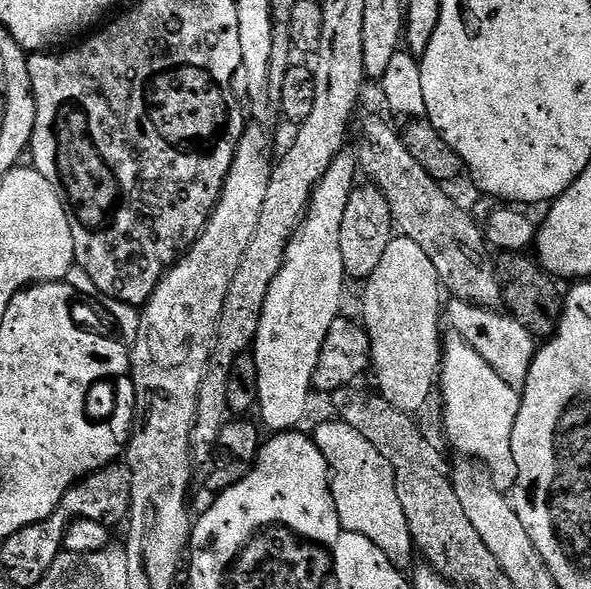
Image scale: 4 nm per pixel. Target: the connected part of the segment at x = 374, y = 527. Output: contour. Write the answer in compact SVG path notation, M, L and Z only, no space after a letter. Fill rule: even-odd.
M339 420L322 423L317 428L316 434L314 433L314 441L328 465L328 477L332 480L332 499L340 523L346 530L366 536L366 540L382 548L390 564L397 566L401 572L407 571L413 565L414 543L406 520L406 512L402 508L402 500L398 500L396 477L394 468L390 468L390 460L386 460L386 456L382 456L382 452L378 452L378 448L374 448L374 444L370 444L370 440L362 436L362 432L358 432L358 428L350 428L350 424Z

